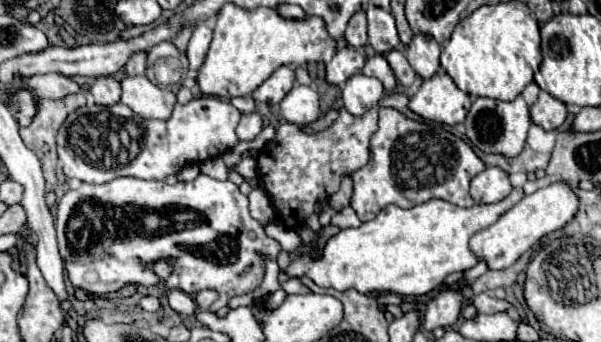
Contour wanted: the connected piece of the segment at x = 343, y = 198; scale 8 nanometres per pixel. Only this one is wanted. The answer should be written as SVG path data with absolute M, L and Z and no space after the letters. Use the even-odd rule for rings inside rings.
M345 176L343 182L341 182L341 188L331 196L329 206L331 206L335 212L343 210L345 206L349 206L349 202L351 202L351 194L353 194L353 182L351 182L349 176Z

